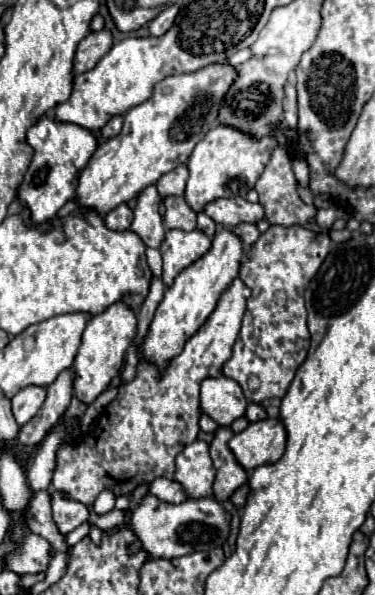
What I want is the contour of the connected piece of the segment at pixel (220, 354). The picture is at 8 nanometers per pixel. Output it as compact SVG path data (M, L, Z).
M235 278L219 298L215 312L187 340L183 352L167 362L165 372L147 360L137 364L135 378L119 386L117 398L105 408L97 426L81 440L59 448L51 482L55 492L61 492L67 500L93 506L103 490L111 490L115 498L119 498L133 494L137 486L151 484L155 478L173 478L175 456L193 444L201 432L201 382L205 378L219 378L223 364L231 358L247 296L247 286Z

